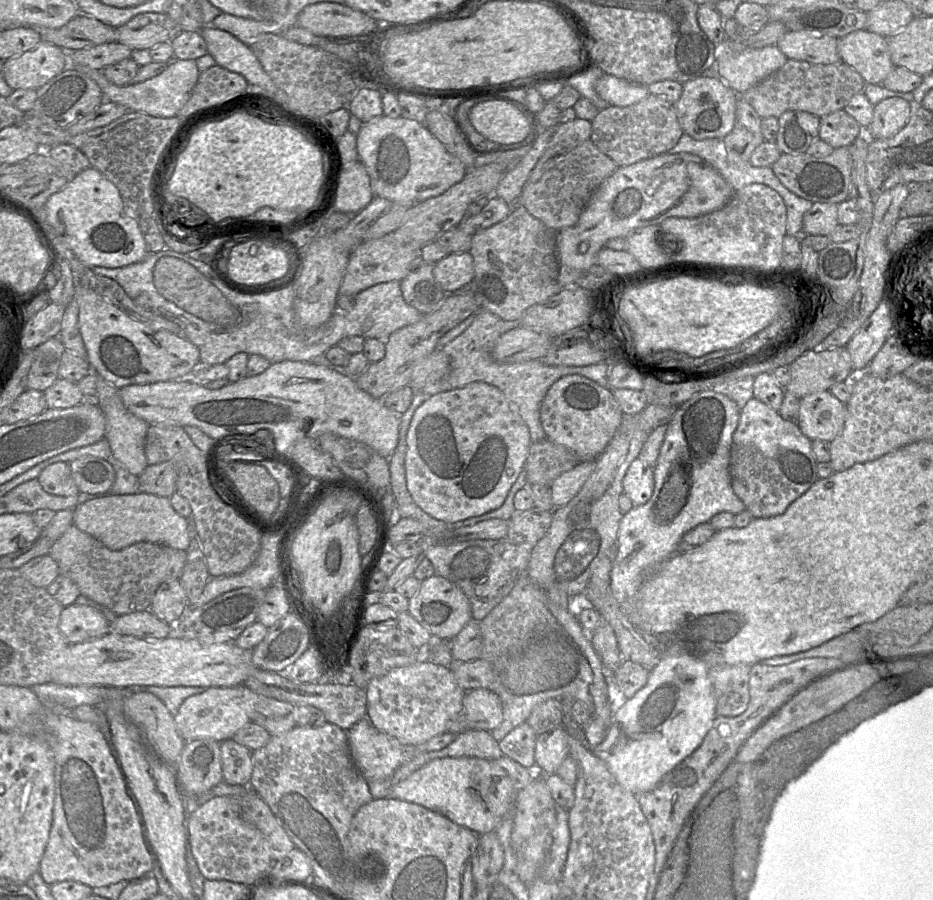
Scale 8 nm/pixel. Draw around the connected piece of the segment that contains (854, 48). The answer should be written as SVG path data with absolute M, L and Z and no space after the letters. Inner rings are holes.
M856 30L838 38L841 61L855 69L867 84L882 84L894 69L887 38L867 30Z

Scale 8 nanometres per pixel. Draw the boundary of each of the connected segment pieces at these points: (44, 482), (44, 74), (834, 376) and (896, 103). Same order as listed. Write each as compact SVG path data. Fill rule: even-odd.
M57 462L47 466L37 478L42 488L57 496L75 496L79 493L69 463Z
M40 42L33 49L4 61L3 78L13 89L39 89L67 69L67 52Z
M846 347L807 351L790 365L790 369L791 380L789 384L783 388L799 399L815 392L830 390L834 384L845 380L852 381L854 377L851 356Z
M886 98L873 106L873 119L864 133L871 139L892 137L908 123L911 110L904 98Z

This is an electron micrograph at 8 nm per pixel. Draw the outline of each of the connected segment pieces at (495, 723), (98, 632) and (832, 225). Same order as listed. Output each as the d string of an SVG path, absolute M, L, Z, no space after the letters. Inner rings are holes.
M484 688L465 693L463 713L470 723L470 730L491 732L498 728L503 720L503 706L499 696Z
M73 603L63 608L59 630L69 644L84 643L110 633L110 622L96 607Z
M813 203L803 216L803 234L828 236L837 226L838 204Z

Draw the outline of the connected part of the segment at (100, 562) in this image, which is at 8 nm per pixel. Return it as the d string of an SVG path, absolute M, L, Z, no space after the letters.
M73 524L53 543L47 555L57 563L59 574L77 584L81 595L118 616L150 610L158 587L168 580L180 579L187 558L186 551L150 542L113 551Z

